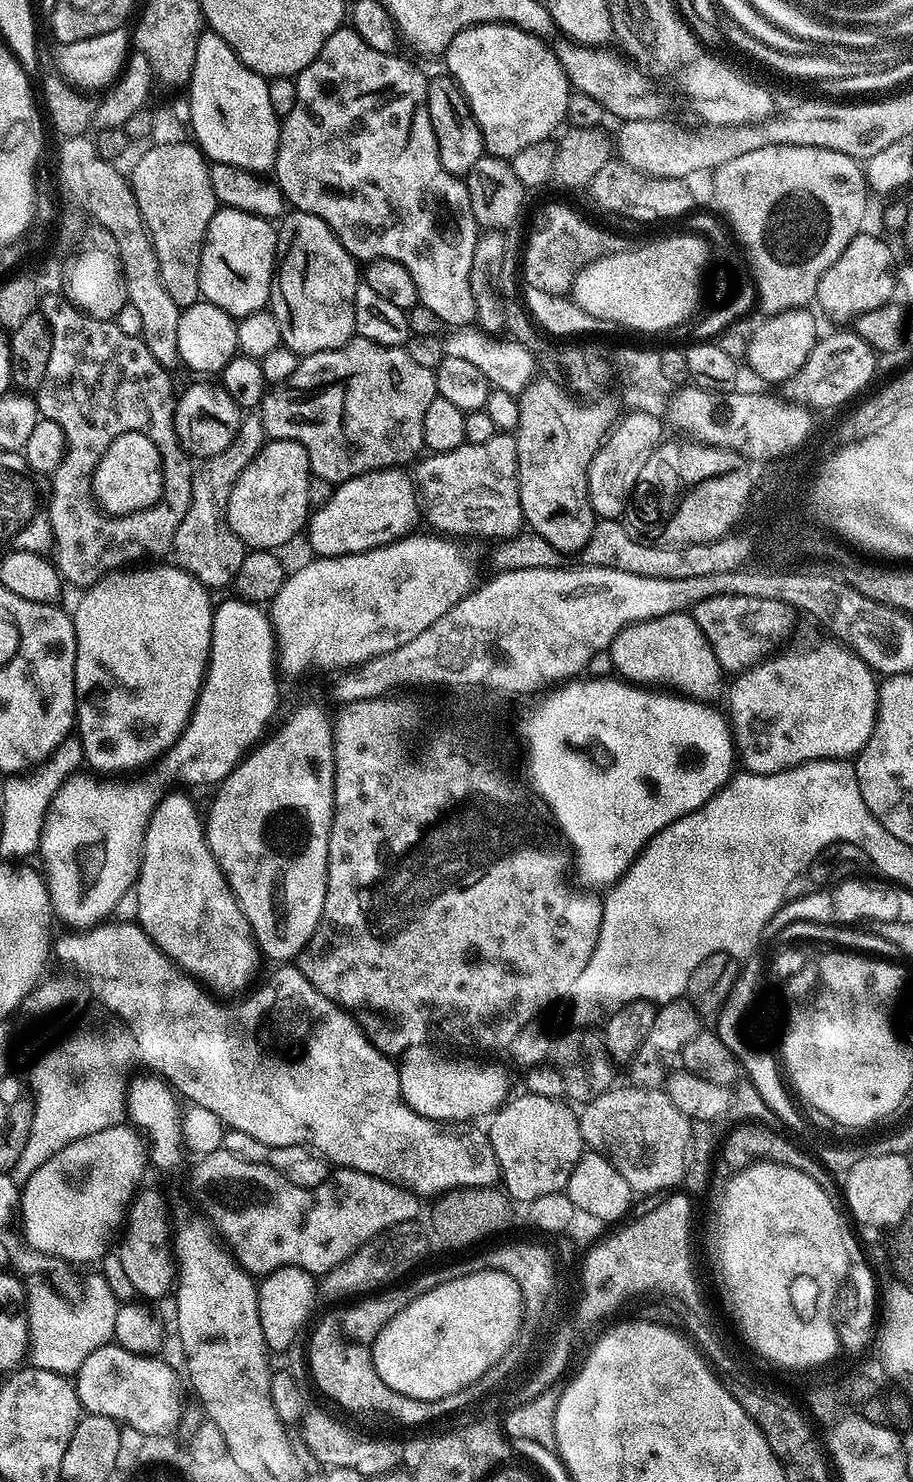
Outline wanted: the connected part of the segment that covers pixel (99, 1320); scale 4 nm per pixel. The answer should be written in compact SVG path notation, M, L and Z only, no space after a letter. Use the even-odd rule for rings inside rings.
M42 1274L27 1276L25 1289L30 1293L28 1317L31 1348L28 1358L33 1367L69 1377L75 1375L89 1354L113 1341L120 1302L102 1275L86 1277L82 1282L82 1297L72 1302L54 1289Z

